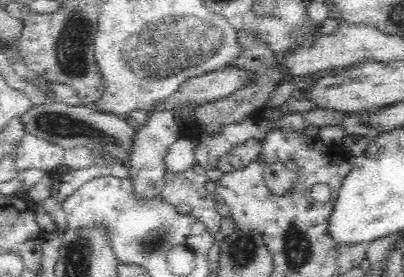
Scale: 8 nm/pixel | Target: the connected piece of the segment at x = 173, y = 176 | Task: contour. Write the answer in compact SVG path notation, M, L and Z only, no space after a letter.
M198 163L194 165L194 168L186 172L167 172L165 176L165 187L160 197L165 203L172 205L179 215L194 217L194 221L198 221L204 225L204 229L213 236L220 230L221 216L215 208L216 204L212 194L204 189L206 181L206 171Z

